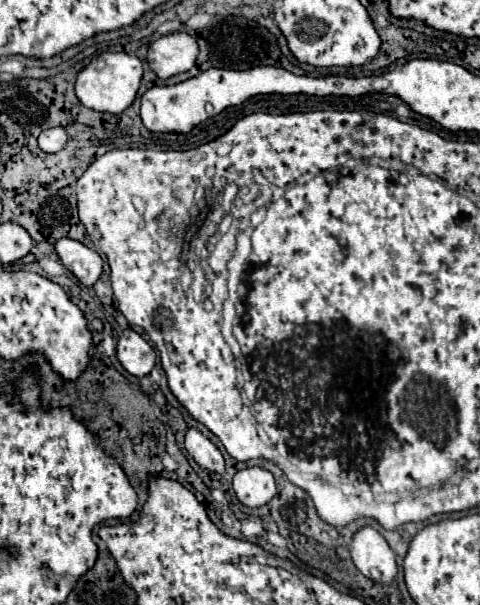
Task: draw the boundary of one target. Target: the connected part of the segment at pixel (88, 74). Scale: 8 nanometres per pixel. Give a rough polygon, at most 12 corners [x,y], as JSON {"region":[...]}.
{"region":[[102,52],[78,74],[90,110],[120,114],[144,70],[138,56]]}

